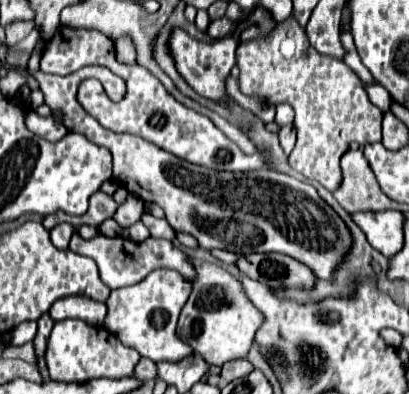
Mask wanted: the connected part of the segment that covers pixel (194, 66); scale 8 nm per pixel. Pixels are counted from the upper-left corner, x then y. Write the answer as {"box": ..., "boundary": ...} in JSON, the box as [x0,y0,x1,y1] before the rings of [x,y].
{"box":[168,28,238,104],"boundary":[[[174,28],[170,34],[170,40],[168,40],[168,48],[174,58],[176,70],[188,82],[188,86],[196,94],[200,94],[208,100],[226,102],[226,104],[230,104],[230,94],[226,92],[226,78],[230,76],[230,70],[236,64],[236,46],[238,46],[238,42],[234,40],[234,36],[226,36],[216,42],[202,42],[202,40],[192,38],[182,28]]]}

